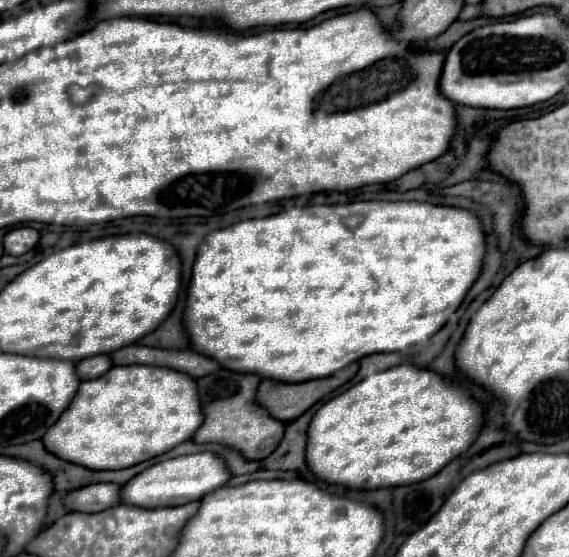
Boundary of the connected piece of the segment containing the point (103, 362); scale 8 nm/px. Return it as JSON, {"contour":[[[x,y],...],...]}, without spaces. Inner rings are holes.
{"contour":[[[94,355],[94,357],[82,359],[76,365],[76,371],[78,371],[78,377],[86,381],[86,379],[96,379],[98,375],[104,375],[112,365],[114,363],[112,363],[110,355]]]}

